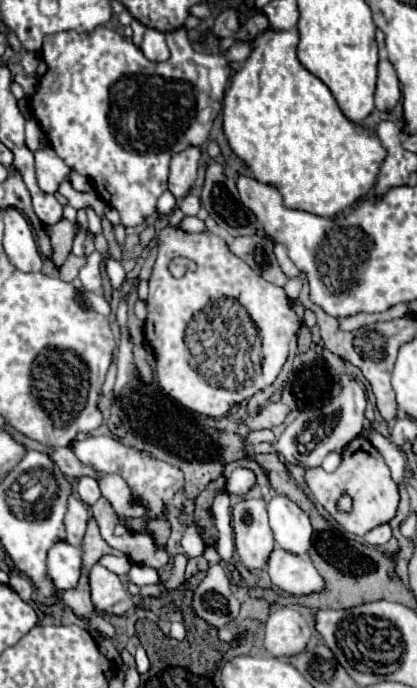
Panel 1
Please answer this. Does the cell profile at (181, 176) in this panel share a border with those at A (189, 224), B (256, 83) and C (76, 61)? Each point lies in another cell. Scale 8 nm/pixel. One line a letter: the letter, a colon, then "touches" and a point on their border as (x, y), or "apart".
A: apart
B: apart
C: touches (176, 153)

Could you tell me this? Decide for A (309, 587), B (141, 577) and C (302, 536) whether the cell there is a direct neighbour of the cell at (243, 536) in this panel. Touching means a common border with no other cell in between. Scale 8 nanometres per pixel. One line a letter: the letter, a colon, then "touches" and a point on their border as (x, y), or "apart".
A: touches (269, 557)
B: apart
C: touches (270, 525)

